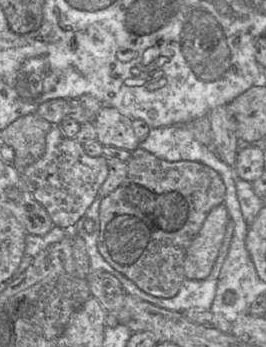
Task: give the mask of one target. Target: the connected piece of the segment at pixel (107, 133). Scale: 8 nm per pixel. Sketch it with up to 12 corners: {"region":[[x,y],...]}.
{"region":[[103,106],[93,125],[103,146],[140,148],[130,117]]}

